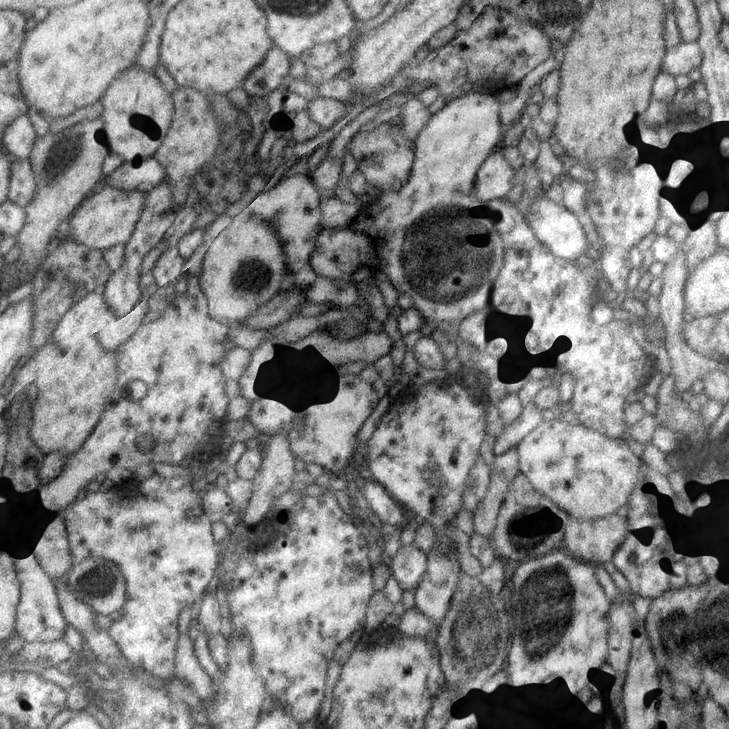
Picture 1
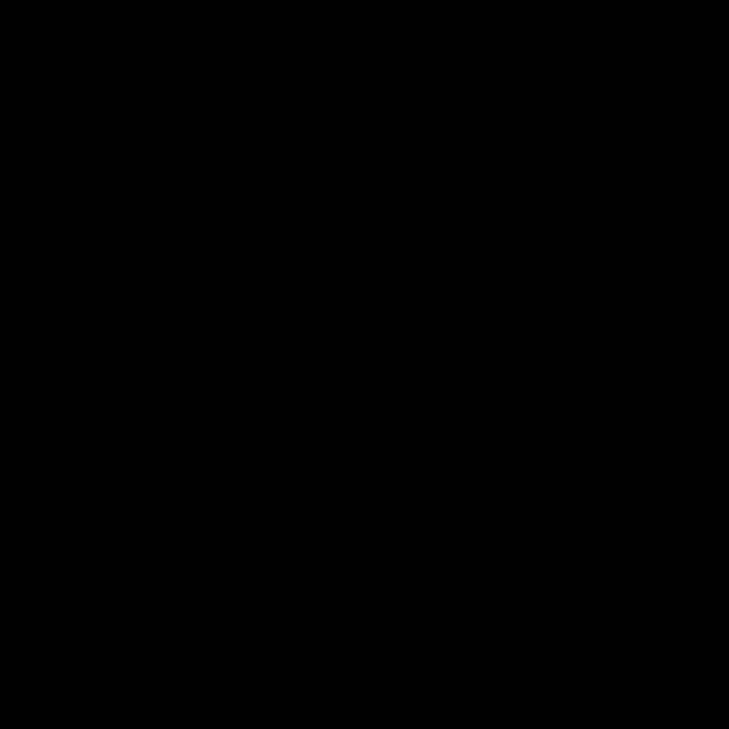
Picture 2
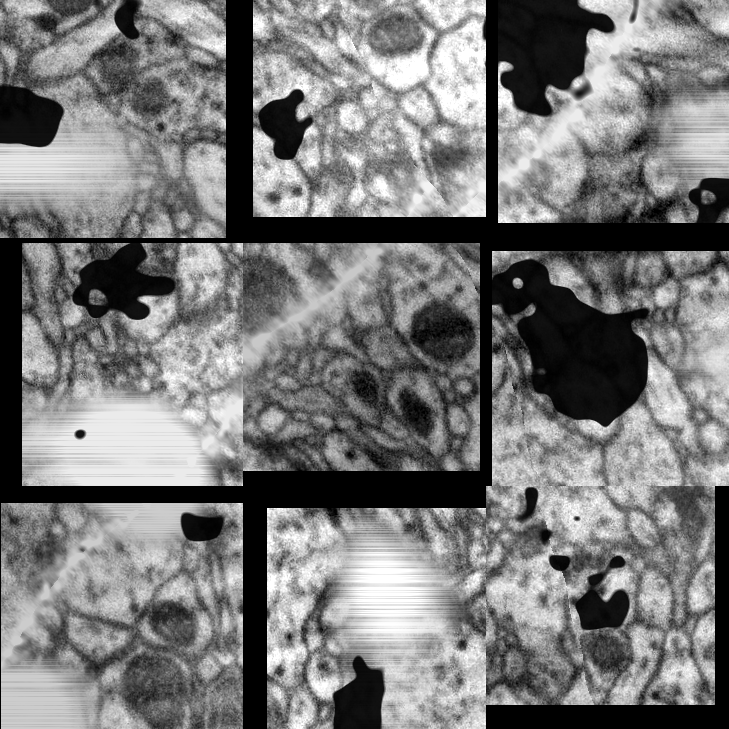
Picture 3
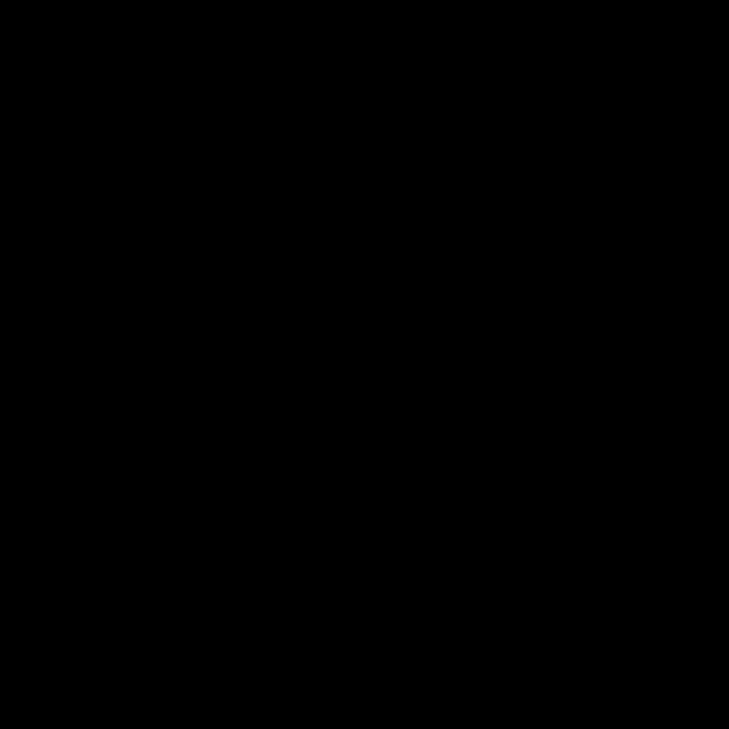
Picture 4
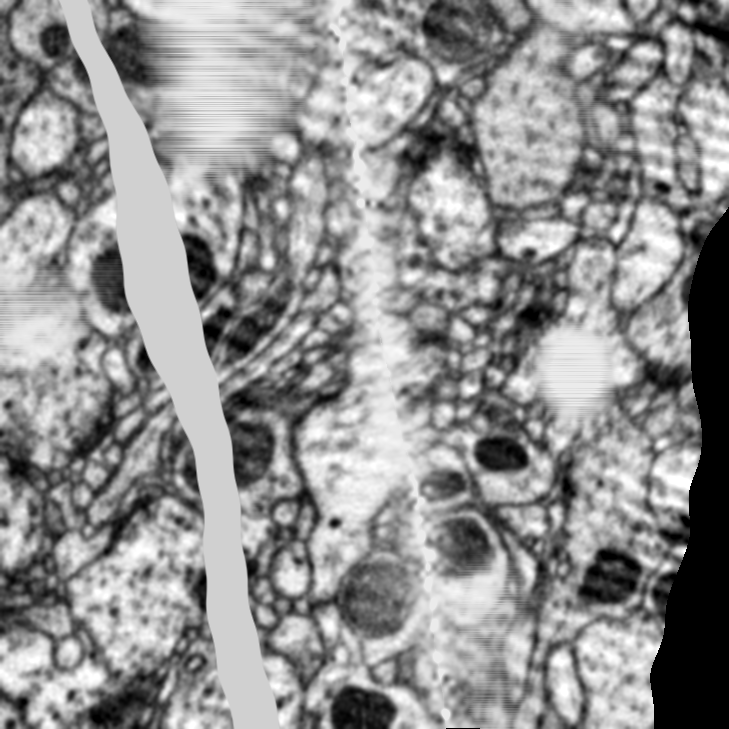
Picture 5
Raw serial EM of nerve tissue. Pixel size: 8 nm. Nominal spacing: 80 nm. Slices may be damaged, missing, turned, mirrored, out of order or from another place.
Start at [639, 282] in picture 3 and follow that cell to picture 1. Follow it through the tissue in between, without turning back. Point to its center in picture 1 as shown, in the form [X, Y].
[22, 185]

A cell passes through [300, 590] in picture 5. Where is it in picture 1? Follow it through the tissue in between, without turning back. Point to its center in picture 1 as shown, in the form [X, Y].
[409, 565]

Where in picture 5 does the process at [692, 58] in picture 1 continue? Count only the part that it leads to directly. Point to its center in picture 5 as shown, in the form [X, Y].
[583, 62]

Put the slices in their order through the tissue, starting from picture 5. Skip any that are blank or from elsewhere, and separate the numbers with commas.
5, 3, 1

